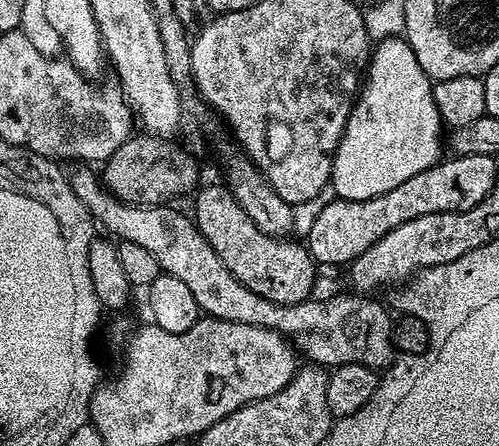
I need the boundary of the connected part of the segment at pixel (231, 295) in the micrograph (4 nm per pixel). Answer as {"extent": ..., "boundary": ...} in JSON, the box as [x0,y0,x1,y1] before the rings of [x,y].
{"extent":[70,167,394,371],"boundary":[[[80,167],[70,180],[74,195],[88,209],[93,222],[100,225],[105,234],[120,241],[138,243],[150,255],[154,255],[157,266],[163,272],[174,275],[174,279],[182,279],[190,291],[194,291],[194,299],[198,299],[201,314],[218,319],[226,319],[234,323],[250,323],[254,327],[266,327],[278,331],[284,338],[291,339],[301,354],[308,356],[309,362],[320,367],[335,367],[358,363],[362,367],[370,367],[383,371],[394,360],[392,344],[391,317],[382,306],[366,295],[355,292],[340,293],[337,297],[328,297],[325,301],[309,299],[297,305],[279,305],[270,299],[262,299],[262,295],[254,295],[250,287],[246,287],[214,255],[214,247],[206,243],[195,220],[191,216],[183,217],[178,210],[167,204],[131,205],[119,201],[113,193],[104,188],[104,182],[92,167]]]}

